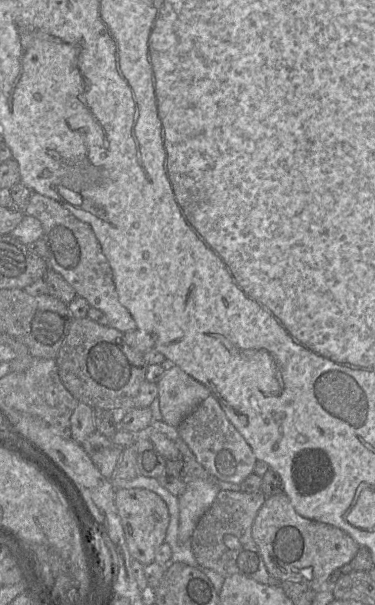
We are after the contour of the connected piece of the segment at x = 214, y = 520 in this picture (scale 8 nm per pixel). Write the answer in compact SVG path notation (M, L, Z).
M220 489L211 507L200 518L191 546L197 562L223 577L241 575L269 586L281 586L281 581L267 570L260 550L252 537L252 525L266 496L260 489L254 493Z

